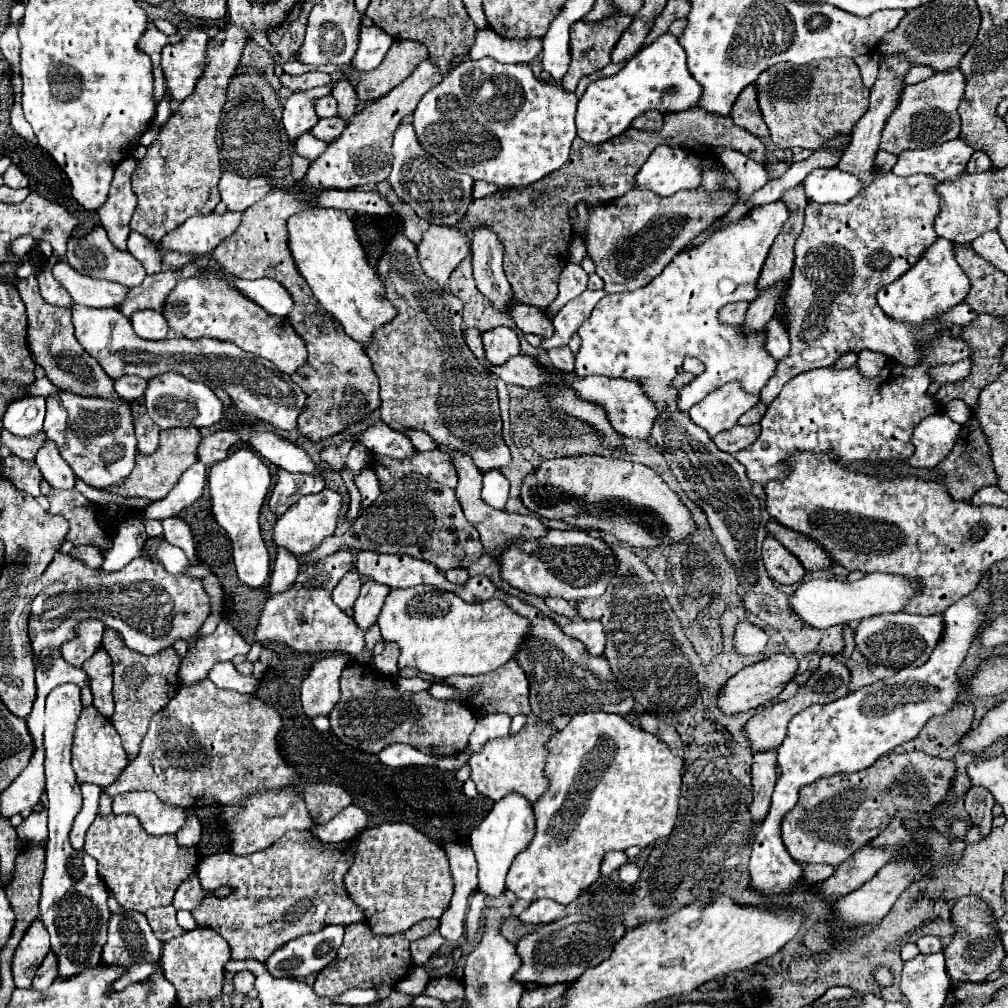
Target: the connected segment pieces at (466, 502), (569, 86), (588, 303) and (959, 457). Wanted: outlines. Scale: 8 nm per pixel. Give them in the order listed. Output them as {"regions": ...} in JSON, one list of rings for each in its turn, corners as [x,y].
{"regions":[[[[454,455],[454,465],[456,465],[456,471],[458,471],[458,487],[456,487],[456,497],[464,509],[464,515],[466,519],[478,529],[480,533],[480,539],[482,539],[482,545],[488,553],[492,555],[500,555],[502,549],[512,541],[512,539],[518,539],[518,537],[526,537],[526,539],[538,539],[542,537],[548,527],[544,527],[540,523],[538,517],[534,515],[520,515],[520,513],[506,513],[506,511],[498,511],[494,507],[490,507],[488,503],[482,501],[480,497],[480,489],[482,489],[482,473],[476,469],[476,465],[472,463],[472,459],[468,455]]],[[[610,15],[610,17],[600,19],[596,23],[578,21],[576,25],[572,25],[572,31],[570,31],[570,37],[572,37],[572,63],[570,63],[568,73],[562,79],[562,87],[566,91],[574,91],[576,85],[578,85],[578,81],[582,77],[586,77],[590,73],[606,67],[610,63],[610,53],[612,53],[616,41],[630,27],[630,23],[632,23],[632,17],[626,17],[626,15]]],[[[584,291],[580,297],[568,301],[556,317],[552,317],[552,323],[556,327],[556,333],[550,337],[550,339],[544,339],[540,343],[540,349],[544,351],[550,351],[554,347],[560,347],[560,345],[568,345],[570,337],[578,331],[578,328],[586,319],[588,315],[592,313],[594,305],[604,297],[606,293],[604,291]]],[[[970,417],[970,421],[966,421],[962,425],[960,431],[960,439],[956,443],[956,447],[950,451],[950,455],[936,467],[936,473],[944,473],[938,481],[946,487],[948,495],[956,501],[968,501],[976,489],[984,487],[984,485],[996,485],[996,473],[992,467],[992,459],[990,459],[990,447],[986,441],[986,435],[982,433],[978,421],[974,417]]]]}

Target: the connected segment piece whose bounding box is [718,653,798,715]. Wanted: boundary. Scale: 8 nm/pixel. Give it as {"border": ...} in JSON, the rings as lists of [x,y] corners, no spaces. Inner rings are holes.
{"border":[[[774,653],[774,655],[768,655],[764,661],[758,661],[750,667],[744,667],[718,693],[720,713],[724,713],[724,715],[746,713],[746,711],[752,711],[752,709],[776,699],[780,695],[780,691],[786,687],[786,683],[794,679],[796,669],[798,669],[798,661],[796,661],[796,657],[792,657],[788,653]]]}

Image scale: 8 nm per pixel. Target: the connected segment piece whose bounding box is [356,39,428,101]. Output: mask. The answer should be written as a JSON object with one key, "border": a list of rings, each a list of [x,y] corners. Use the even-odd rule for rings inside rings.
{"border":[[[394,39],[384,61],[370,73],[362,73],[356,81],[358,101],[376,101],[402,83],[412,69],[428,57],[428,51],[422,43]]]}

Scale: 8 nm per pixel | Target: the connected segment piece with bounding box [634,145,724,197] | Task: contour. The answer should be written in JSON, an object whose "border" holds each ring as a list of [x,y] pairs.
{"border":[[[660,145],[652,151],[652,155],[646,159],[646,163],[642,165],[642,169],[636,175],[636,183],[634,189],[646,189],[646,191],[654,191],[656,195],[667,197],[674,195],[680,189],[696,189],[700,187],[700,175],[702,175],[702,167],[724,167],[720,161],[714,161],[712,157],[702,157],[690,149],[682,149],[682,147],[668,147],[668,145]]]}

